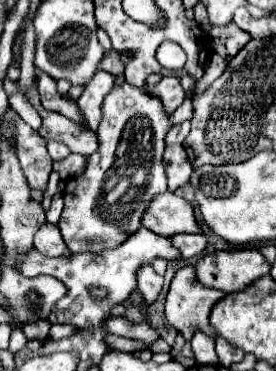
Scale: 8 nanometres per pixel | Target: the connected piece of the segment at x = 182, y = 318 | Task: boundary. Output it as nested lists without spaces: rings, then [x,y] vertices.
[[[186,265],[176,271],[170,283],[166,297],[166,319],[186,339],[192,339],[194,327],[214,337],[214,329],[208,323],[208,315],[214,303],[222,297],[222,291],[202,287],[202,283],[194,279],[194,267]]]

